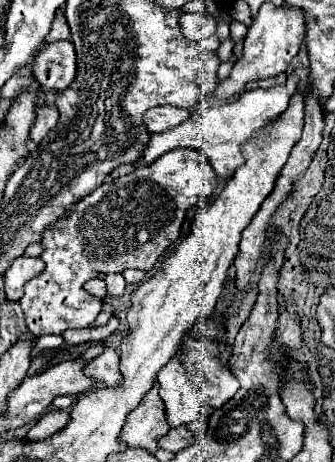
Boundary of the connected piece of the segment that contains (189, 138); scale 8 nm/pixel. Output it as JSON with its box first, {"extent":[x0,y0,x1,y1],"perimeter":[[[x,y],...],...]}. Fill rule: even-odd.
{"extent":[135,73,299,179],"perimeter":[[[291,73],[287,83],[281,87],[275,85],[271,89],[253,89],[253,91],[241,93],[235,101],[229,101],[225,105],[193,109],[189,115],[189,121],[183,121],[181,125],[167,129],[163,133],[149,133],[147,147],[141,155],[141,159],[135,161],[135,167],[151,165],[161,155],[165,155],[167,151],[173,151],[177,147],[189,147],[189,149],[197,149],[205,155],[205,159],[209,161],[209,165],[213,167],[217,177],[225,177],[225,179],[231,177],[233,169],[237,169],[243,161],[241,151],[239,151],[241,143],[245,143],[249,137],[253,137],[253,133],[257,129],[261,129],[261,125],[269,125],[269,121],[273,117],[279,117],[287,109],[287,103],[291,99],[291,95],[295,93],[297,85],[299,85],[299,77],[295,73]]]}

